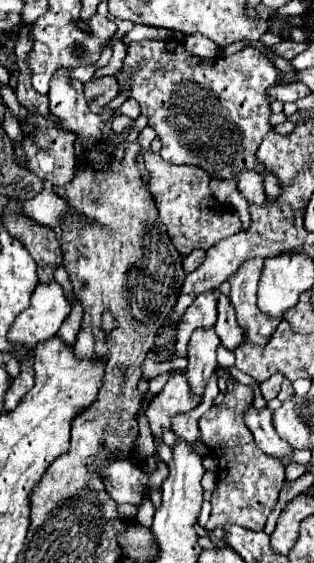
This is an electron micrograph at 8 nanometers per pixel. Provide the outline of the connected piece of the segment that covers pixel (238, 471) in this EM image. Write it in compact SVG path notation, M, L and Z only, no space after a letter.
M217 371L219 377L223 377L229 385L225 399L221 405L211 407L201 419L199 419L199 429L201 429L201 441L211 449L213 457L219 463L219 473L217 473L217 487L211 497L211 517L205 525L207 531L213 531L221 525L233 523L251 531L263 531L263 525L267 521L267 515L277 503L279 489L285 481L285 467L281 465L279 459L263 453L253 437L247 425L243 425L243 409L253 403L253 391L247 385L239 385L229 373Z

